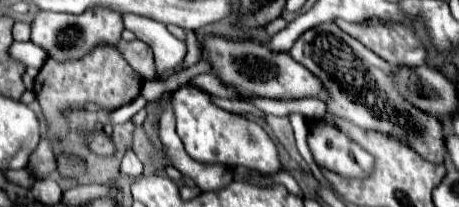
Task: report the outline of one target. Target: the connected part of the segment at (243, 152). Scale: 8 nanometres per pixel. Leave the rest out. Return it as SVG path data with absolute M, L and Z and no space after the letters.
M184 84L170 94L168 104L172 106L176 118L176 132L188 156L196 158L196 162L222 164L228 168L246 166L264 174L278 174L282 170L278 148L268 132L258 122L216 106L210 94Z

